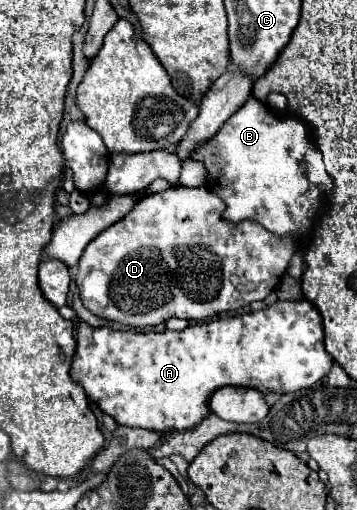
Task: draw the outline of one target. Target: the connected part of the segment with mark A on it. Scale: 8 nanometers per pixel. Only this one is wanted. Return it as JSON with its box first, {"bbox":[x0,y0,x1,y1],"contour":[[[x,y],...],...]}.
{"bbox":[72,300,334,432],"contour":[[[296,300],[296,302],[276,302],[264,310],[258,312],[250,312],[250,314],[240,314],[240,316],[230,316],[230,318],[218,318],[218,320],[210,320],[210,322],[202,322],[202,324],[190,324],[188,328],[184,328],[182,332],[130,332],[130,330],[112,330],[108,326],[104,328],[92,328],[86,322],[80,324],[78,328],[78,348],[76,348],[76,356],[72,362],[72,378],[84,388],[86,396],[90,400],[94,400],[100,410],[108,416],[112,416],[118,424],[122,426],[132,426],[132,428],[146,428],[146,430],[160,430],[160,432],[170,432],[170,430],[186,430],[186,428],[194,428],[200,420],[204,420],[210,410],[208,410],[208,400],[214,394],[214,390],[222,388],[222,386],[248,386],[254,388],[262,394],[268,392],[278,392],[278,394],[288,394],[288,392],[298,392],[304,388],[310,388],[312,384],[316,384],[322,376],[326,376],[332,368],[334,358],[326,352],[324,348],[324,328],[322,328],[322,316],[318,312],[318,308],[310,302],[310,300]]]}

